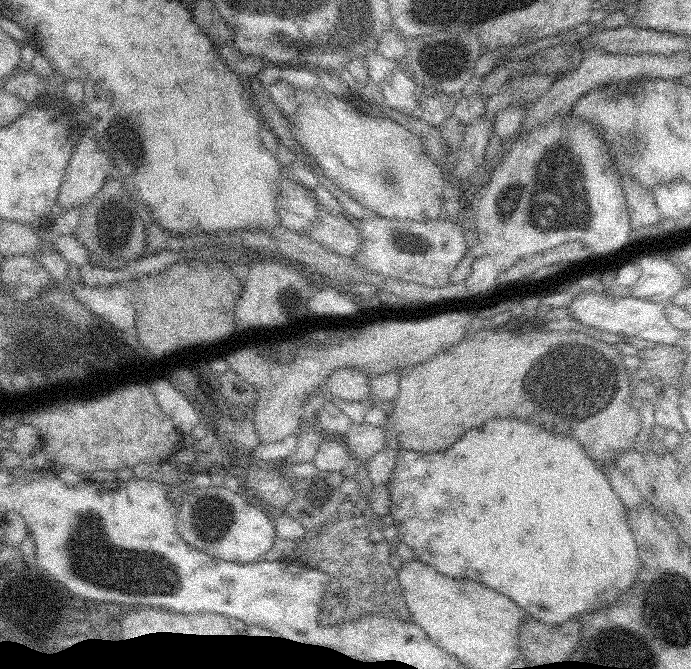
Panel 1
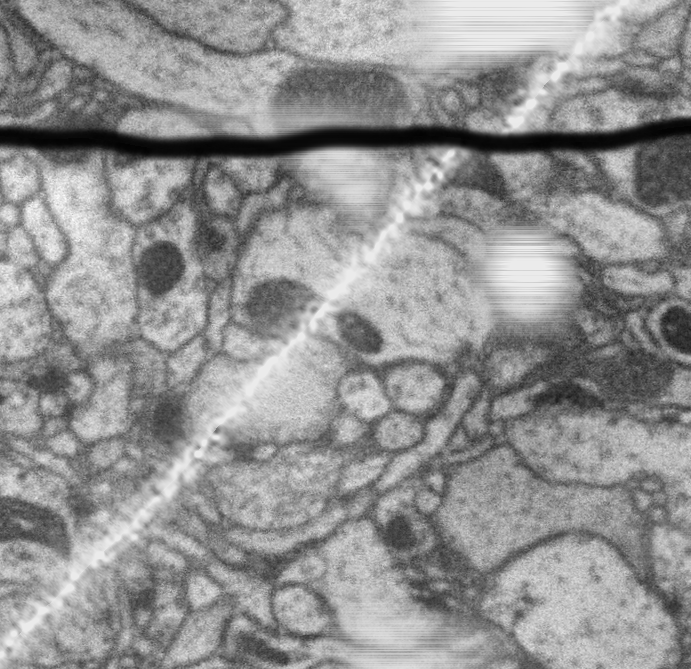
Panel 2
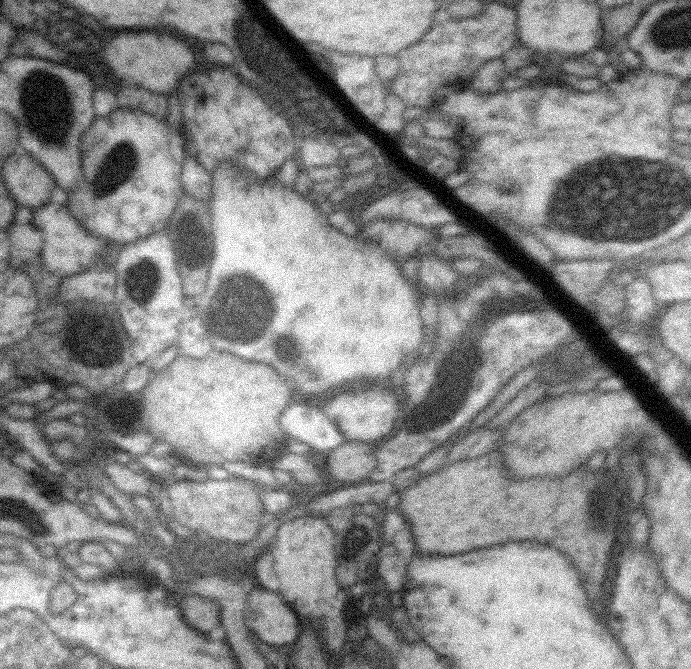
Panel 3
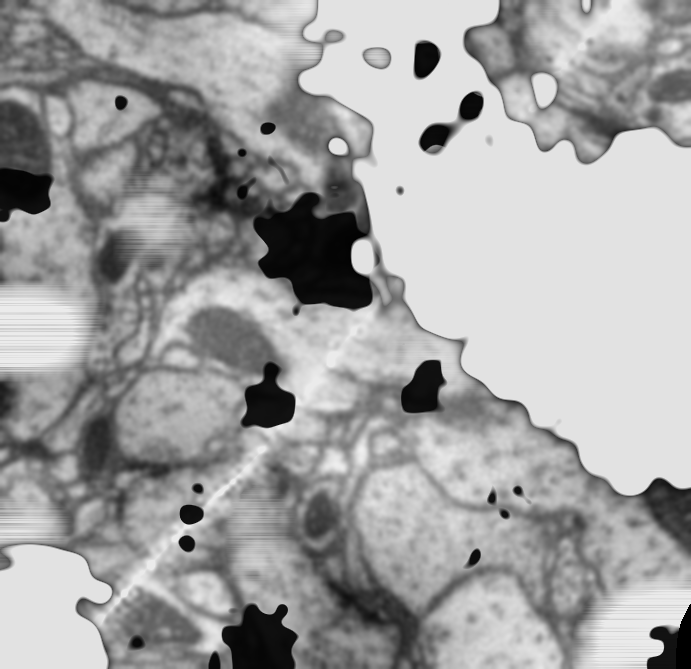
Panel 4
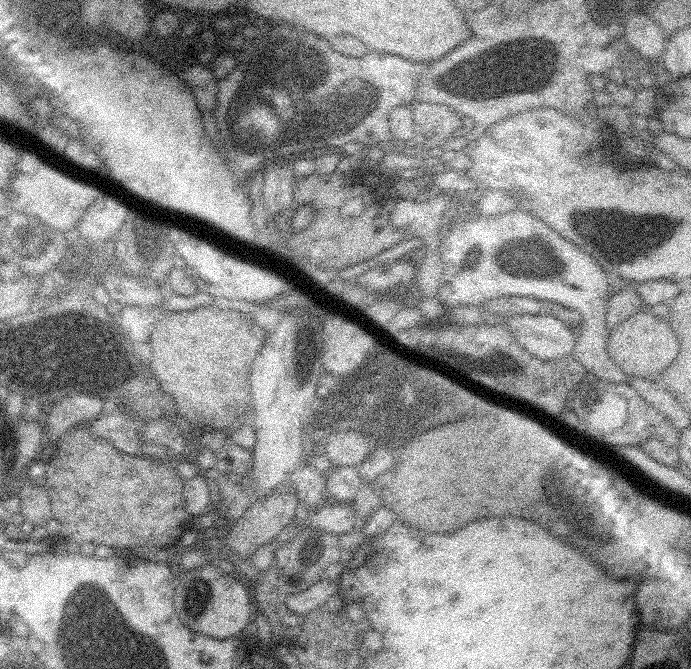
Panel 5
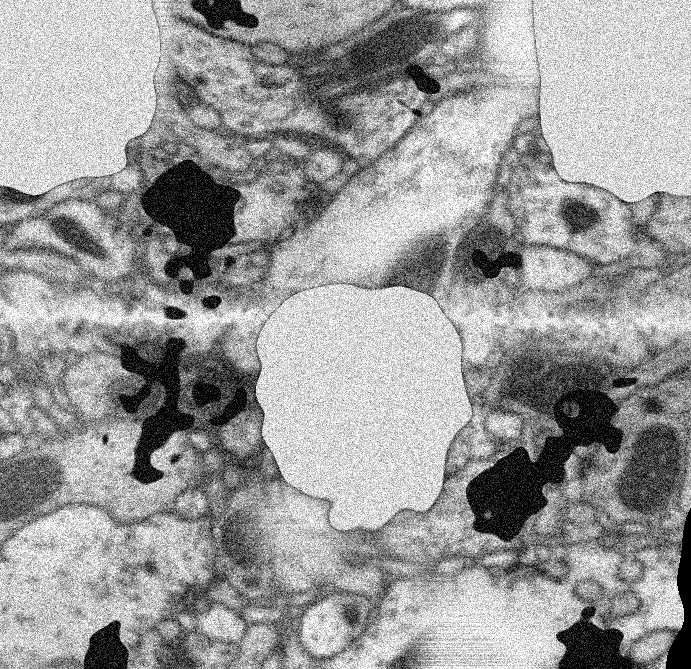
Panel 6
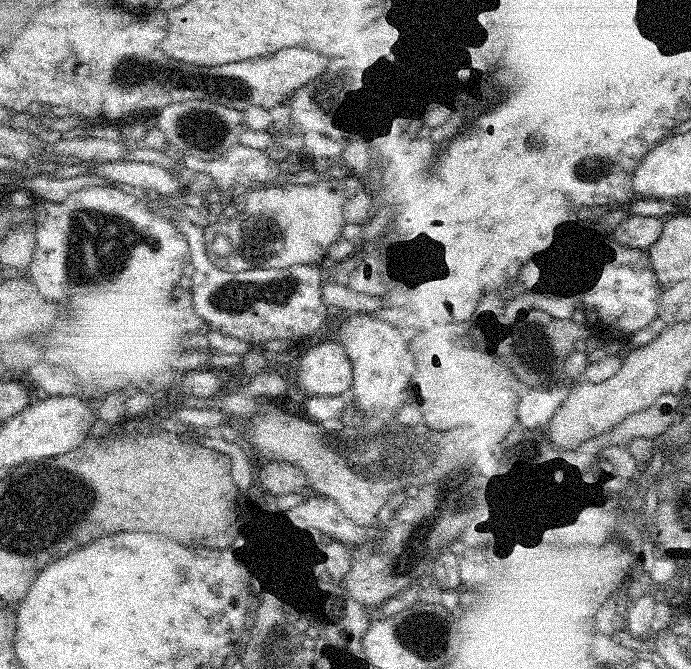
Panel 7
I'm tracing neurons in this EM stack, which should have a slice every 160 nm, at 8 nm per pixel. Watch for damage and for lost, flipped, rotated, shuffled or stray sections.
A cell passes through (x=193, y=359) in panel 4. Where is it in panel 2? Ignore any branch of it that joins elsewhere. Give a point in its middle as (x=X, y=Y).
(x=240, y=343)

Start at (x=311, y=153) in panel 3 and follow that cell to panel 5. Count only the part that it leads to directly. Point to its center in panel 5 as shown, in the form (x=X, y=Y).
(x=278, y=187)

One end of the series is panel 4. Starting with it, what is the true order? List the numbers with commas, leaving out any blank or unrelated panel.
4, 2, 3, 6, 5, 1, 7

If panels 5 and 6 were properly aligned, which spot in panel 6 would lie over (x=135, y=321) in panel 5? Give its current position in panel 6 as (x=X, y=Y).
(x=469, y=352)

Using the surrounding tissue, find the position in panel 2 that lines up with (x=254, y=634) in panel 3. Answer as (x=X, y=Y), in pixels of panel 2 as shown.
(x=284, y=624)

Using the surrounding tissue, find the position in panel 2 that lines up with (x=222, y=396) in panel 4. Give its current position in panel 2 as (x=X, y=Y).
(x=319, y=374)

